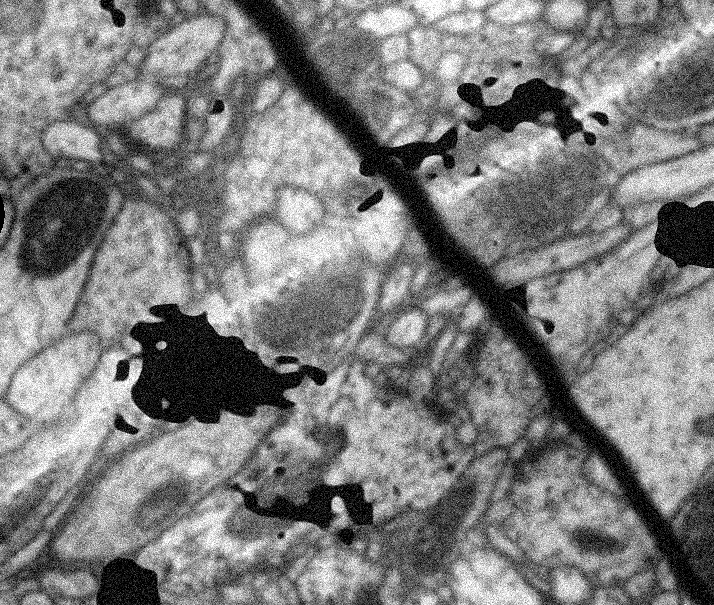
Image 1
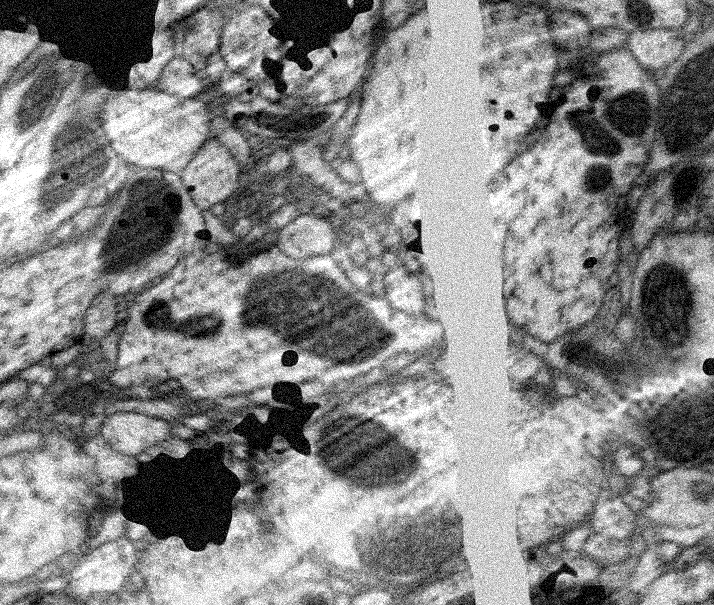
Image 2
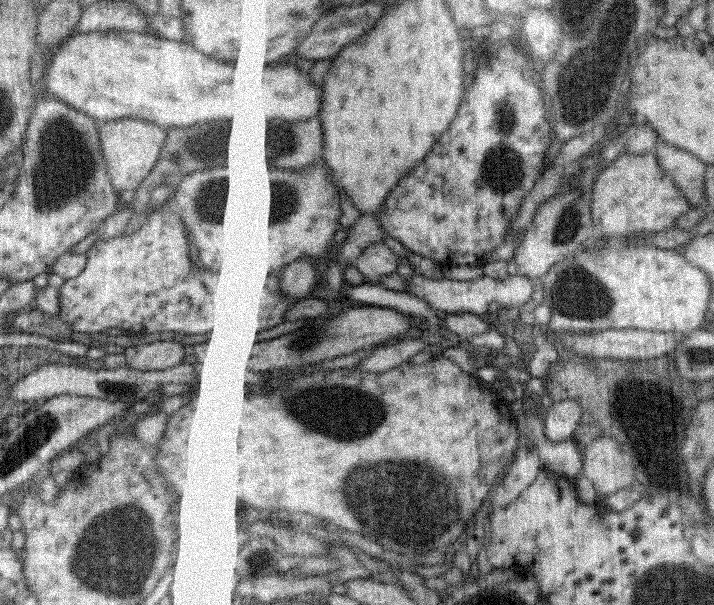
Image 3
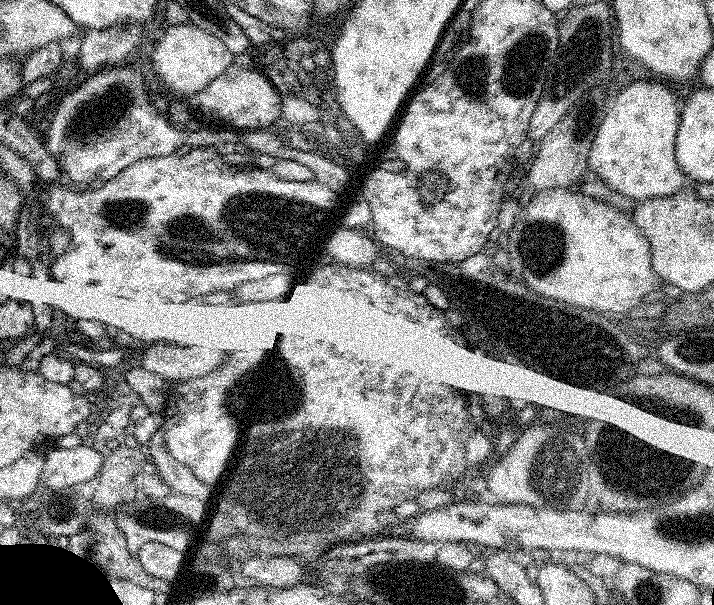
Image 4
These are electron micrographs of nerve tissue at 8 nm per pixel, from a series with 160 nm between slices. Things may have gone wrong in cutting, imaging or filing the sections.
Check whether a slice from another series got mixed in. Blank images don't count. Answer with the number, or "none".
1

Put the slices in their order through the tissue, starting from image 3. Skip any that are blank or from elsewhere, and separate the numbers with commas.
3, 2, 4

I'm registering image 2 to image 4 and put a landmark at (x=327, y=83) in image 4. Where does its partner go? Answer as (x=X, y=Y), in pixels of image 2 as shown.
(x=346, y=128)

